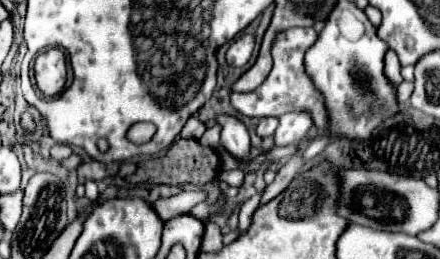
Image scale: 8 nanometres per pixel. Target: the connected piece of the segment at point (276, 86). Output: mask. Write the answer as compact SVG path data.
M287 29L281 31L273 43L273 69L269 77L249 93L233 93L231 103L233 107L247 117L279 117L289 111L309 111L313 115L315 127L319 131L325 131L329 125L327 107L323 101L323 93L311 85L311 77L307 77L307 71L303 69L303 55L305 51L315 43L317 33L313 29Z

